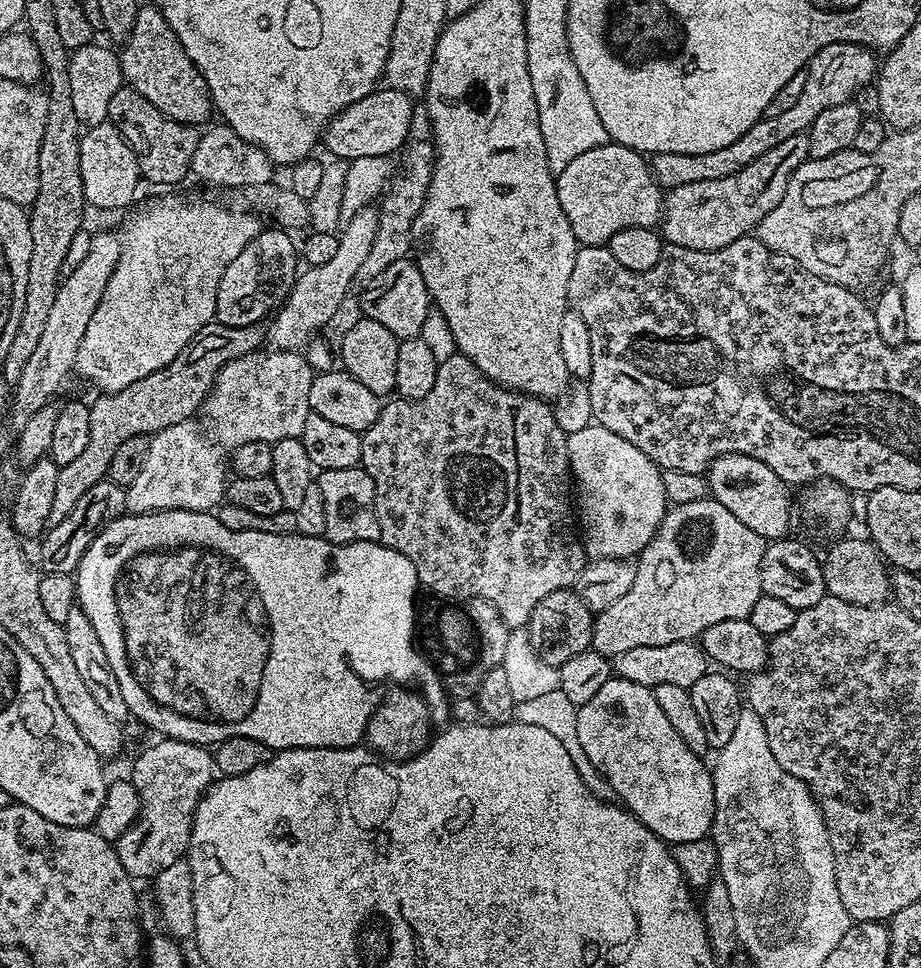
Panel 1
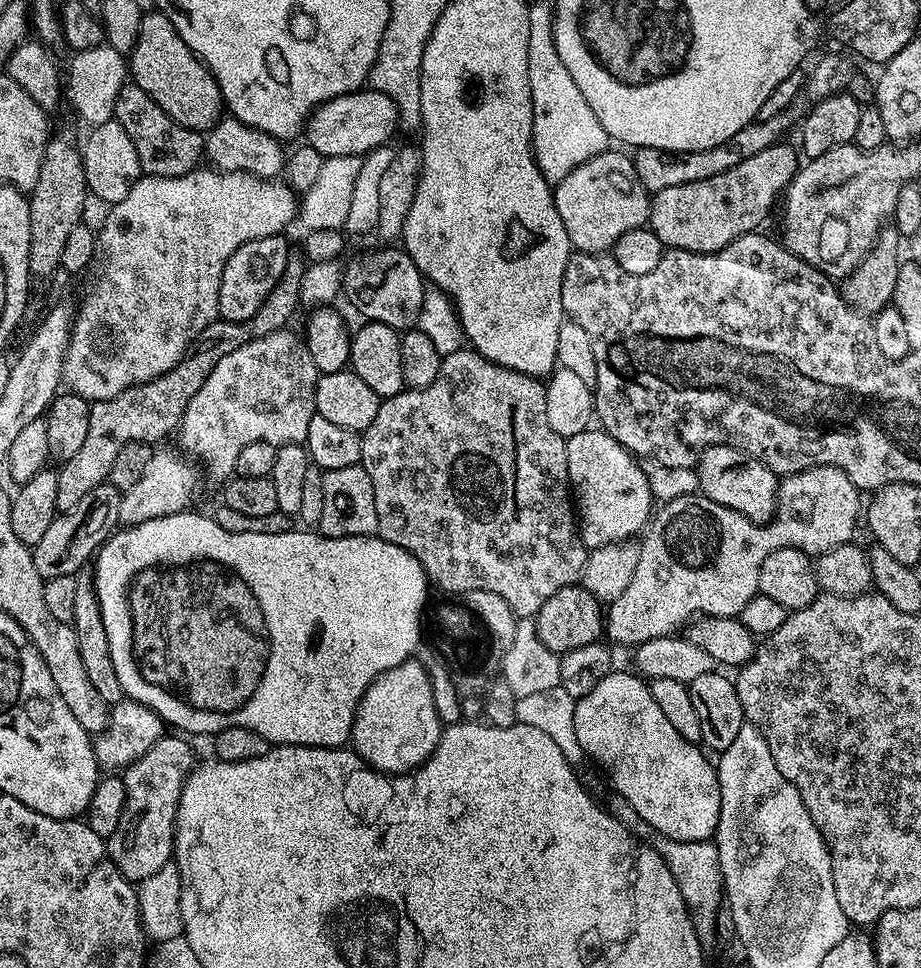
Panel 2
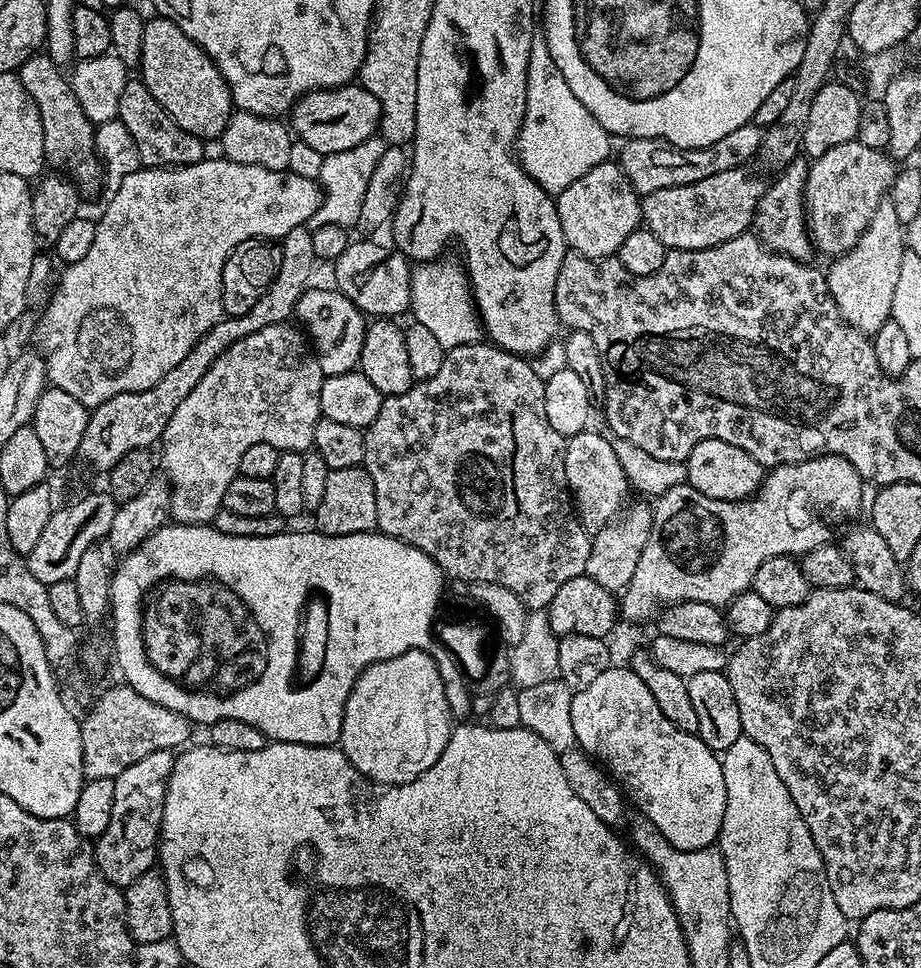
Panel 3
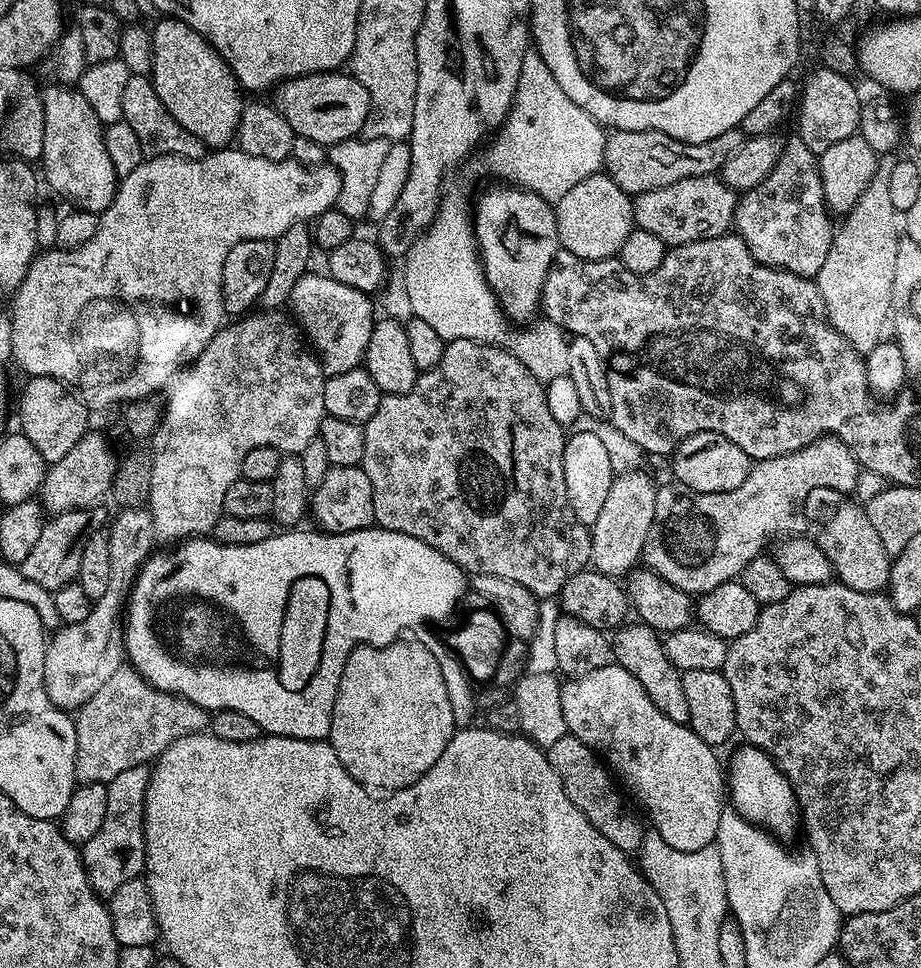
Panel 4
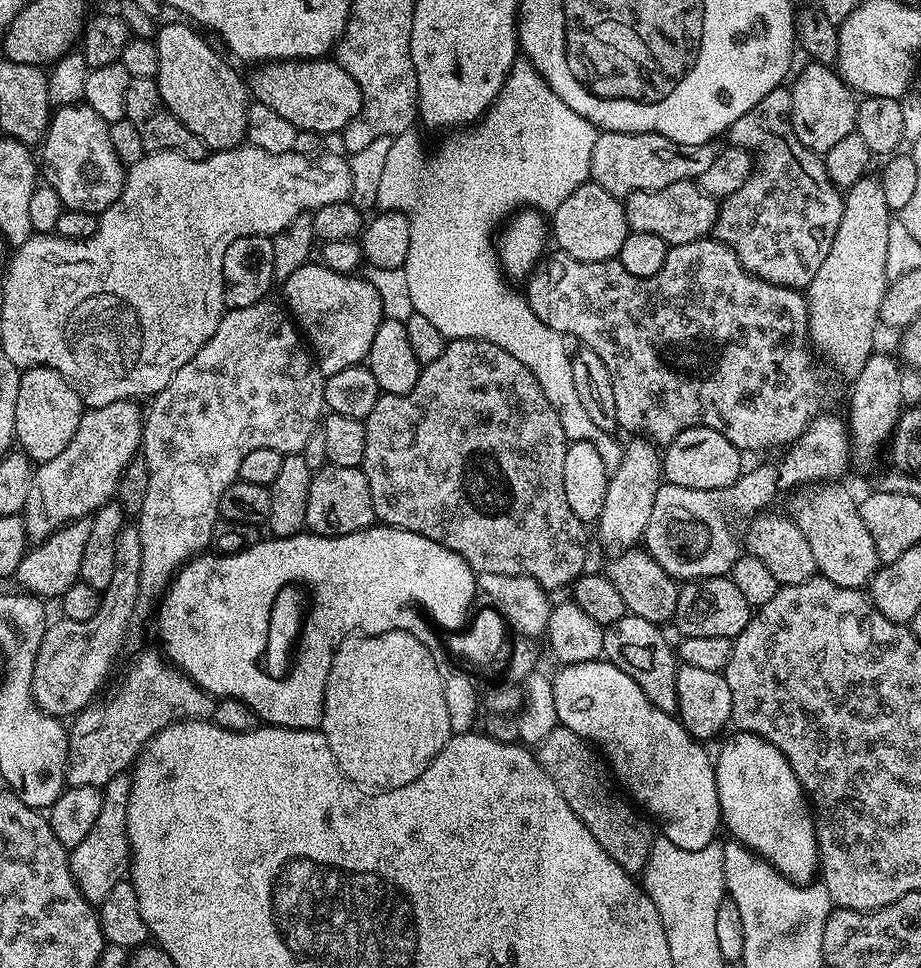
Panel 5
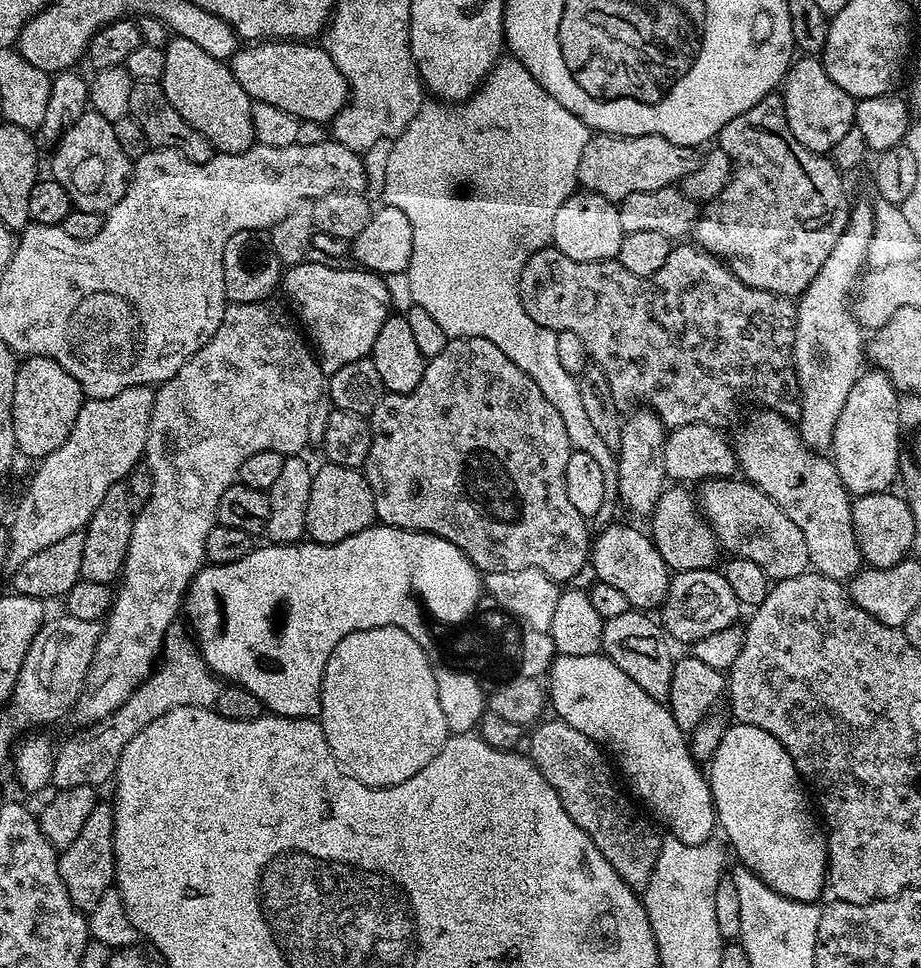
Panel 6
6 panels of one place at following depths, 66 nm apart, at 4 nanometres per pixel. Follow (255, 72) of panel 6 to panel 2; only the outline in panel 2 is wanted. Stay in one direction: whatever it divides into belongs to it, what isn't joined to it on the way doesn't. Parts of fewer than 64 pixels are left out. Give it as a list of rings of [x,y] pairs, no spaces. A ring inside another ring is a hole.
[[[361,90],[344,94],[325,104],[319,104],[306,121],[306,144],[318,150],[322,157],[354,155],[365,157],[373,148],[383,148],[392,135],[397,135],[400,115],[386,94]]]

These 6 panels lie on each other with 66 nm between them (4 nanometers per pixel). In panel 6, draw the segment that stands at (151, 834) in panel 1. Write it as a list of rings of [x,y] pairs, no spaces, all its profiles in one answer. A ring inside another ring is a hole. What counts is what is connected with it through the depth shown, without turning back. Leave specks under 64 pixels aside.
[[[97,802],[90,818],[86,818],[82,831],[74,843],[63,849],[58,856],[60,862],[60,877],[70,894],[70,902],[87,914],[94,906],[98,906],[98,898],[113,887],[116,878],[116,859],[114,858],[114,814],[112,804]]]

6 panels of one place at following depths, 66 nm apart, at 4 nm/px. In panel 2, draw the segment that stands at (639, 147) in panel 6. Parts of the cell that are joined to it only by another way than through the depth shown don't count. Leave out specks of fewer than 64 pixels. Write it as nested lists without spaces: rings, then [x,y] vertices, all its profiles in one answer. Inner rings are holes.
[[[791,111],[779,112],[774,118],[755,119],[751,124],[742,126],[734,138],[714,146],[710,150],[697,152],[667,152],[661,148],[638,148],[634,152],[636,173],[643,188],[655,194],[666,190],[666,186],[682,186],[686,182],[698,182],[702,178],[714,178],[714,174],[722,174],[738,162],[746,162],[746,158],[754,158],[754,154],[762,154],[770,145],[777,143],[780,136],[792,124]]]

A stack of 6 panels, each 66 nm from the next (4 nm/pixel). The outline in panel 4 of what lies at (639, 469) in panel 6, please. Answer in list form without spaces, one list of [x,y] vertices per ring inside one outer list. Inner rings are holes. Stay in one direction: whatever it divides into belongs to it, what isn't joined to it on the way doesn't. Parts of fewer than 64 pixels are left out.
[[[644,470],[621,472],[613,479],[610,494],[606,494],[606,502],[602,502],[602,510],[598,510],[598,518],[590,526],[590,564],[595,571],[624,578],[641,563],[646,538],[654,522],[657,487],[657,481],[652,481]]]

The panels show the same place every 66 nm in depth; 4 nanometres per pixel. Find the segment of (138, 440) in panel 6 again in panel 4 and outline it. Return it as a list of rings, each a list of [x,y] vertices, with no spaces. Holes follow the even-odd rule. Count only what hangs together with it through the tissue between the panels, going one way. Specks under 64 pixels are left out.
[[[89,432],[79,440],[78,446],[58,462],[49,465],[45,471],[40,501],[49,515],[58,513],[83,511],[97,505],[111,491],[113,475],[116,472],[117,459],[103,436]]]

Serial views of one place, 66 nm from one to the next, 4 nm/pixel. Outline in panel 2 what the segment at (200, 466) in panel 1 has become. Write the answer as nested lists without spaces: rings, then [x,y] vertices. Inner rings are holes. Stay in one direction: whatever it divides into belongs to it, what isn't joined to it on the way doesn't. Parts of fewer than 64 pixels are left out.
[[[160,446],[153,451],[142,478],[138,478],[137,484],[130,486],[130,490],[121,495],[118,508],[121,525],[131,526],[154,518],[178,514],[191,505],[188,503],[191,502],[192,495],[200,484],[200,476],[196,473],[197,465],[183,451],[175,447],[174,449],[164,447],[168,446]]]

